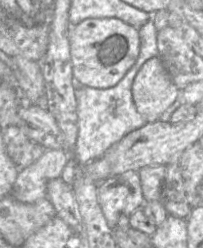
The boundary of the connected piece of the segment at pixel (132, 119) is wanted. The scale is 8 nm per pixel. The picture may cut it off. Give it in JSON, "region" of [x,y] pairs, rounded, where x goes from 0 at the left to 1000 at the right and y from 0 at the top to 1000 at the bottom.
{"region":[[[734,81],[680,113],[680,129],[690,149],[680,234],[581,339],[517,359],[374,343],[384,552],[365,601],[345,617],[345,645],[365,661],[419,661],[507,629],[552,585],[621,540],[729,496],[670,440],[650,387],[650,339],[700,262],[724,242],[778,226],[778,121]]]}

